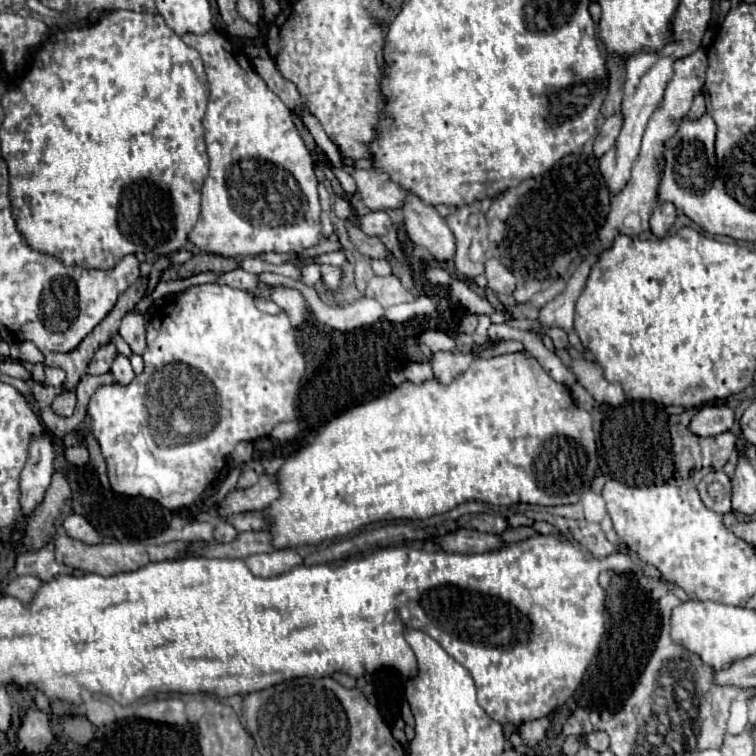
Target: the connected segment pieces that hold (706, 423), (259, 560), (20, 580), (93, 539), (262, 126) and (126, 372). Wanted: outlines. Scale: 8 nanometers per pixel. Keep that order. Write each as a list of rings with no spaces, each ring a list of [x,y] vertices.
[[[704,406],[690,420],[690,432],[696,436],[718,436],[734,426],[734,412],[728,406]]]
[[[288,548],[288,550],[274,550],[268,554],[252,554],[244,562],[256,576],[278,576],[302,564],[302,558],[296,554],[296,550]]]
[[[18,576],[18,578],[14,578],[10,584],[6,584],[2,588],[2,594],[6,594],[6,596],[10,594],[10,596],[22,600],[24,604],[28,604],[32,600],[34,592],[40,588],[40,584],[42,582],[38,578],[34,578],[34,576]]]
[[[70,514],[66,520],[64,520],[64,530],[70,538],[74,540],[80,540],[84,544],[100,544],[102,538],[100,534],[90,526],[90,522],[84,518],[84,516],[78,516],[78,514]]]
[[[210,30],[202,36],[184,34],[182,40],[190,48],[200,52],[210,86],[208,110],[204,116],[204,138],[210,158],[210,170],[200,190],[200,216],[188,240],[196,244],[202,252],[214,252],[222,256],[254,256],[260,252],[298,254],[324,242],[326,236],[320,228],[322,206],[316,190],[318,180],[314,174],[312,156],[292,122],[288,106],[256,74],[254,66],[244,56],[244,52],[234,48],[216,30]]]
[[[116,354],[114,362],[112,362],[112,374],[114,374],[118,384],[130,384],[132,378],[134,378],[134,370],[130,366],[130,358],[126,358],[124,354]]]

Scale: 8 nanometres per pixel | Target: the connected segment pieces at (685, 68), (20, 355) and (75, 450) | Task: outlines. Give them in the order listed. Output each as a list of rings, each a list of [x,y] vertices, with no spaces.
[[[702,46],[696,52],[688,54],[686,58],[680,58],[678,62],[674,62],[674,76],[666,84],[662,102],[656,106],[654,114],[650,116],[646,132],[642,136],[642,148],[632,166],[632,178],[628,180],[626,188],[612,198],[610,214],[606,216],[606,224],[600,230],[596,250],[604,250],[604,248],[612,246],[612,242],[618,234],[636,234],[636,228],[638,228],[638,232],[648,230],[650,214],[654,212],[654,206],[658,206],[658,184],[660,184],[662,170],[664,170],[664,158],[662,158],[664,144],[678,132],[678,122],[682,122],[688,116],[692,100],[702,92],[706,68],[708,68],[708,58],[706,58],[706,50]]]
[[[18,342],[18,344],[12,344],[12,358],[38,364],[44,360],[44,354],[32,342]]]
[[[72,446],[64,452],[64,456],[70,464],[76,464],[76,466],[84,466],[88,462],[88,450],[84,446]]]

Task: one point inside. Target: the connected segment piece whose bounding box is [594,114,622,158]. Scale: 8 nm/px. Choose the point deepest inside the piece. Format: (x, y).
(609, 131)

